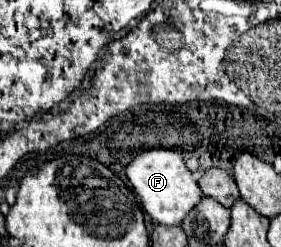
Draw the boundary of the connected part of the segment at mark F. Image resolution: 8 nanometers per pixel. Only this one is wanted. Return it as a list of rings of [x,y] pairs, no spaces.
[[[144,150],[126,168],[126,176],[132,182],[136,194],[142,200],[150,218],[162,226],[180,226],[186,214],[202,200],[202,190],[186,168],[178,150]]]

